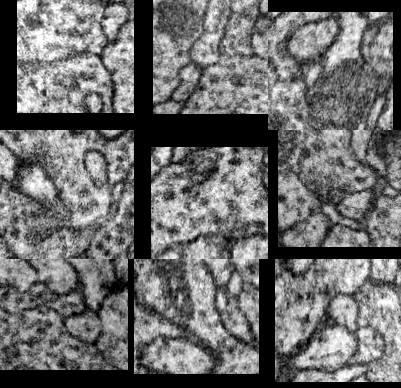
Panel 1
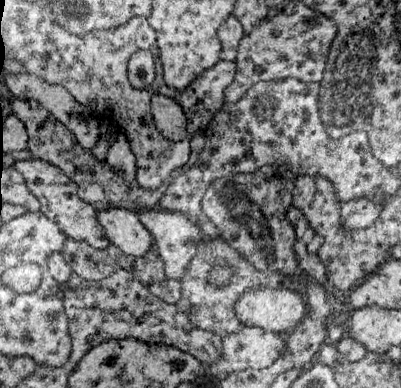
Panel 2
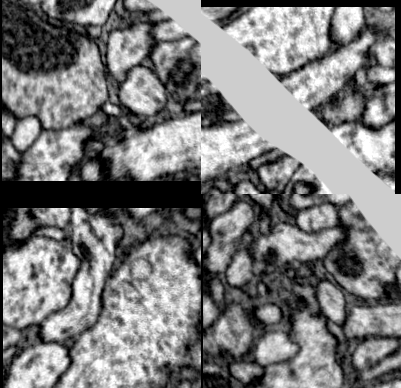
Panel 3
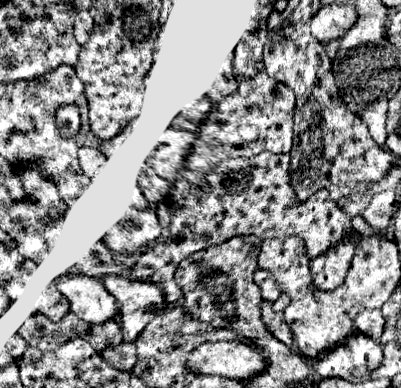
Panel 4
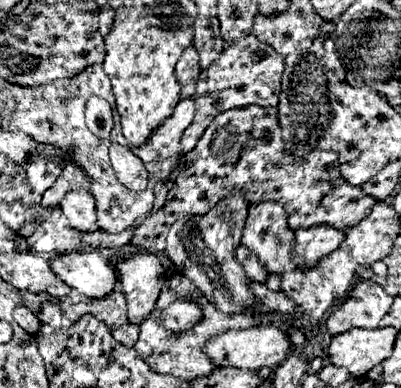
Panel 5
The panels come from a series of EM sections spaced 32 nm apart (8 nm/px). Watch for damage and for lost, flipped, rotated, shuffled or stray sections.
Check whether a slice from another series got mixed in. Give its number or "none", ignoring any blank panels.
3

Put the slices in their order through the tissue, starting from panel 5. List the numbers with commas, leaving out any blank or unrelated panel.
5, 2, 4, 1

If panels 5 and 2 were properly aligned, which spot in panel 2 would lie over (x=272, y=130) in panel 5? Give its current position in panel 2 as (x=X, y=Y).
(x=310, y=109)

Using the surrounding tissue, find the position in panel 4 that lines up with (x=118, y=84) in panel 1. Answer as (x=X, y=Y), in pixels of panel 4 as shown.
(x=93, y=99)

